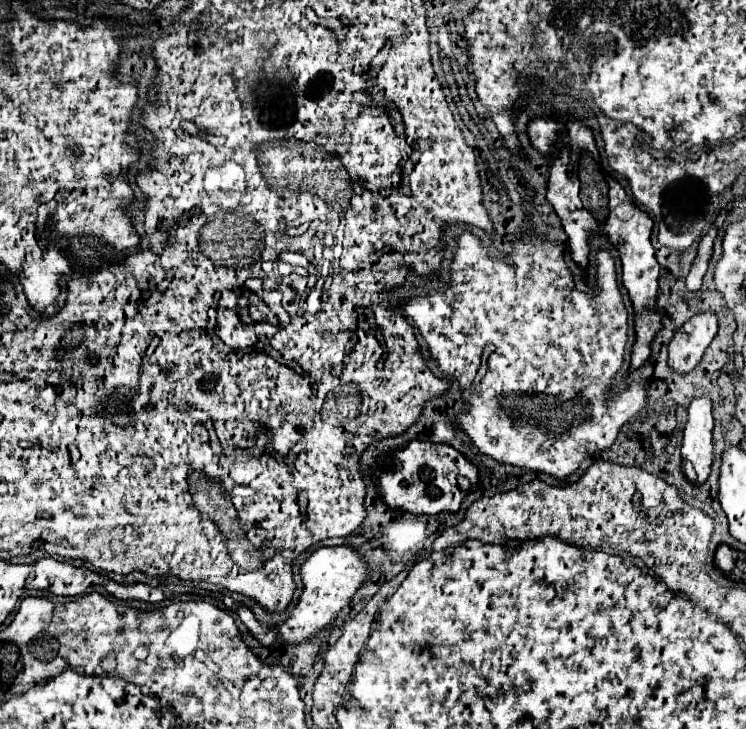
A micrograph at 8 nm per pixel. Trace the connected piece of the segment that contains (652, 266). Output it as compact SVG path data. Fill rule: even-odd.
M636 209L634 215L626 221L626 239L624 239L624 249L620 251L622 257L622 277L626 283L626 289L630 293L630 299L636 309L636 343L632 349L632 369L640 367L648 357L650 357L650 339L656 335L660 323L658 315L654 315L654 295L658 291L658 261L654 257L654 247L650 243L650 233L652 233L652 219Z

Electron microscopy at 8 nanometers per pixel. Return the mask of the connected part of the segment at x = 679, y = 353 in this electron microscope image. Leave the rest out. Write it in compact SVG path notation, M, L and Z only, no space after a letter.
M710 311L698 313L688 319L668 345L668 365L680 375L692 371L700 363L702 353L714 339L716 331L716 315Z

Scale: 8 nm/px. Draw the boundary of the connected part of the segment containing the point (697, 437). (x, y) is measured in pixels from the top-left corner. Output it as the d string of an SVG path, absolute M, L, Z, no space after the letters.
M710 395L694 397L688 407L688 421L682 439L682 459L690 461L696 483L704 483L712 465L712 399Z

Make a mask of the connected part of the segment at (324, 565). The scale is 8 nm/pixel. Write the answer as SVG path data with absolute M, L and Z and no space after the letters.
M344 545L338 547L320 547L308 555L308 559L300 565L302 575L302 595L292 609L290 617L280 625L280 635L284 641L296 643L302 639L312 637L318 629L330 625L338 611L350 603L356 589L366 579L366 563L360 555Z

